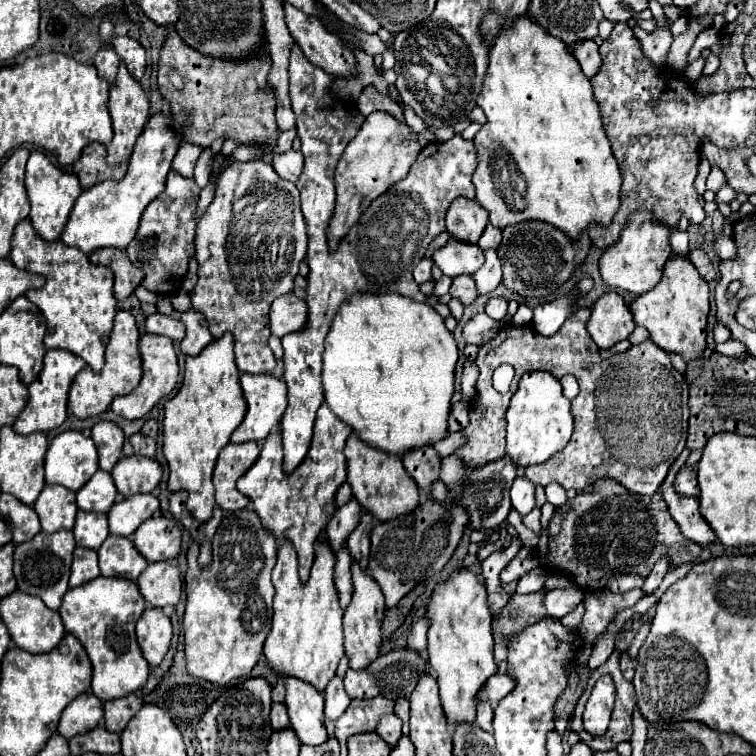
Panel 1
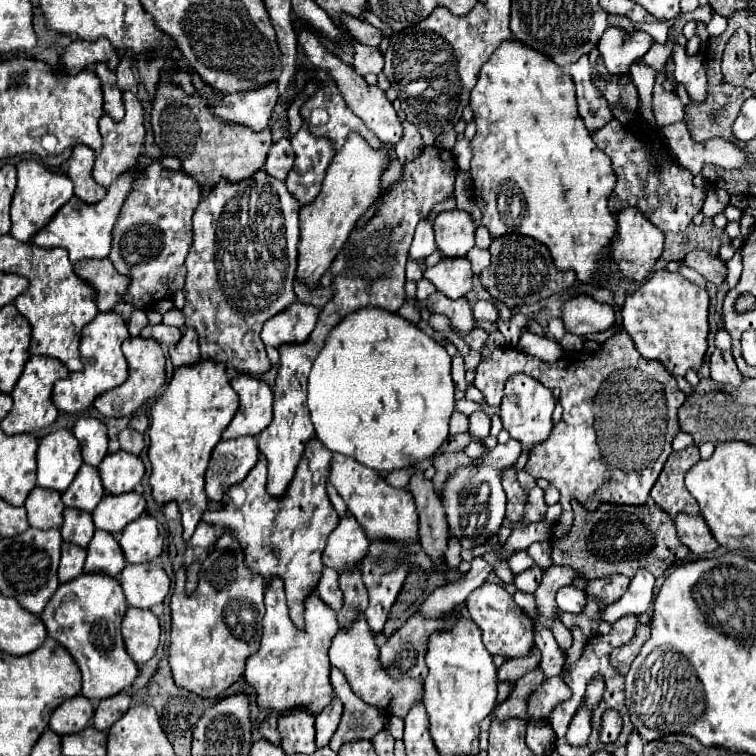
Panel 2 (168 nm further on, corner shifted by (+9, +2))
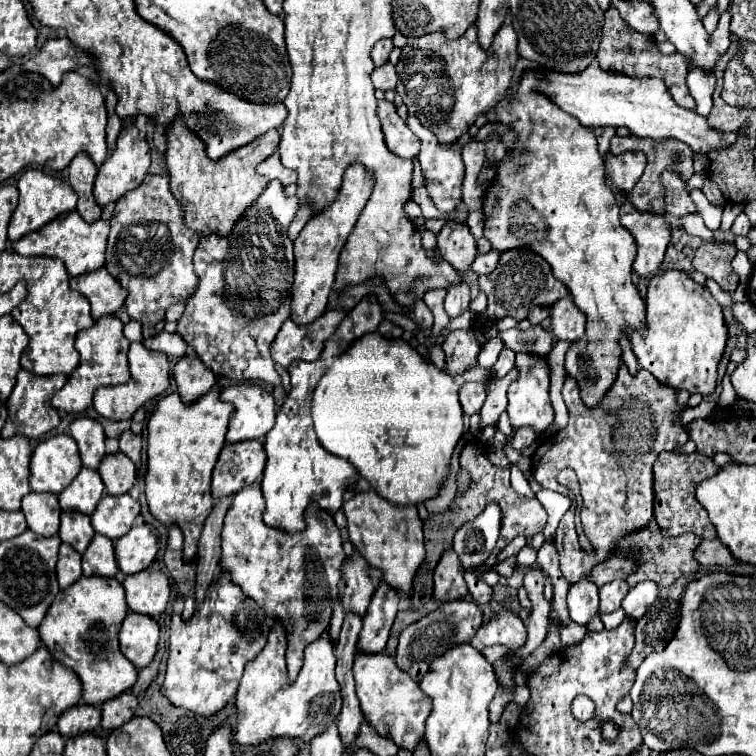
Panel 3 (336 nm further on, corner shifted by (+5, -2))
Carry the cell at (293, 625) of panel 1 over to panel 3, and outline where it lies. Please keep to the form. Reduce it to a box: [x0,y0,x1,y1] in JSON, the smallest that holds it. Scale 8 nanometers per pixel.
[235,619,341,745]

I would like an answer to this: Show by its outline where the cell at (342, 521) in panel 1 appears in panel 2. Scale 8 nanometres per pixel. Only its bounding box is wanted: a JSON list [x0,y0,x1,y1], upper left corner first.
[323,515,369,573]

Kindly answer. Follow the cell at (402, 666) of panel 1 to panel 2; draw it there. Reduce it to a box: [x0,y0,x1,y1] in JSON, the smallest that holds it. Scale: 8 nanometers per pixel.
[381,613,453,681]

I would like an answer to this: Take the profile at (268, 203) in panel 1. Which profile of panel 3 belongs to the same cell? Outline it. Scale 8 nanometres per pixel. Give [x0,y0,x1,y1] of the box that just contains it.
[177,181,299,385]

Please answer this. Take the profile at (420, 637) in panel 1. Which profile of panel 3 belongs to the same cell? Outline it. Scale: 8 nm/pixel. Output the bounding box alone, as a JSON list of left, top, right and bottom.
[515,543,537,567]

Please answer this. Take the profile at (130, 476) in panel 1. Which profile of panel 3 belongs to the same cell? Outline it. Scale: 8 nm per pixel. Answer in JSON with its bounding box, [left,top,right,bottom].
[99,453,137,495]

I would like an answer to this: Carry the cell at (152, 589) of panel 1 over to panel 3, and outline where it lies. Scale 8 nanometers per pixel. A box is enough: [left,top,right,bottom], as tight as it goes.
[123,571,171,617]

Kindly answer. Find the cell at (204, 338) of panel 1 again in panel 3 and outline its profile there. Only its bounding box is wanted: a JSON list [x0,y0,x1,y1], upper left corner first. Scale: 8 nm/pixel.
[173,355,215,403]

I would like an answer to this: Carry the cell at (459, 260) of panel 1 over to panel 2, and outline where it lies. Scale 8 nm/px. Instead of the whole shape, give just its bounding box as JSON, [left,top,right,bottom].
[425,259,471,299]

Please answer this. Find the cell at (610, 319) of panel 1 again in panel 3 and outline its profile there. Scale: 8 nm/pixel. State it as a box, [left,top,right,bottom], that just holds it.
[551,295,587,341]

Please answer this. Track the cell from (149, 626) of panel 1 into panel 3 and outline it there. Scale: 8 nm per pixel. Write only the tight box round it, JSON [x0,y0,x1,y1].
[119,613,159,669]

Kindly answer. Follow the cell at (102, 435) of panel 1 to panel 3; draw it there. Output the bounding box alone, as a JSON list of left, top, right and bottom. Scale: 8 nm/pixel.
[71,417,105,469]

